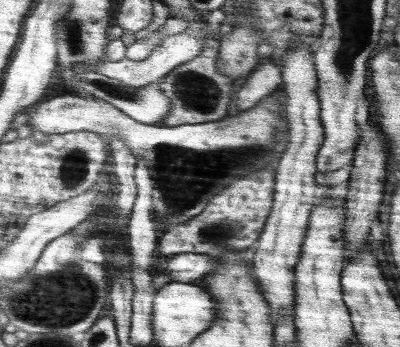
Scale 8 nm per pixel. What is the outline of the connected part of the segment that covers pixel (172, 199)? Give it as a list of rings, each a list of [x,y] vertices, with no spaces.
[[[69,90],[48,101],[38,102],[27,113],[29,120],[26,125],[47,135],[85,130],[99,134],[103,139],[111,139],[111,136],[121,138],[121,142],[127,144],[135,157],[147,160],[153,179],[153,217],[159,230],[167,230],[200,214],[208,201],[239,175],[257,171],[257,167],[276,171],[287,147],[287,139],[277,141],[275,130],[289,131],[285,105],[279,107],[277,103],[279,91],[261,98],[251,109],[219,121],[151,126],[131,119],[103,99],[81,97]]]

